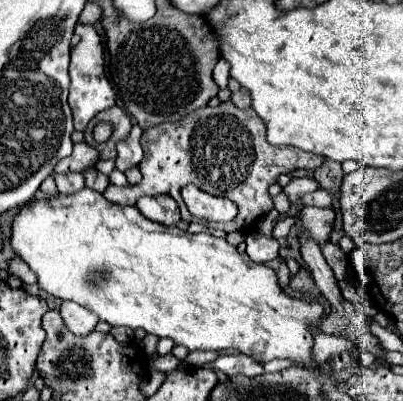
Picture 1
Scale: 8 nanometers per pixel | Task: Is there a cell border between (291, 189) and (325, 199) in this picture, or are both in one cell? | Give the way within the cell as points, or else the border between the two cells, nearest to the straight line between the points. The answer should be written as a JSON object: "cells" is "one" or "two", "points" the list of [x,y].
{"cells":"two","points":[[304,206],[300,202],[300,196],[316,191],[320,188]]}

